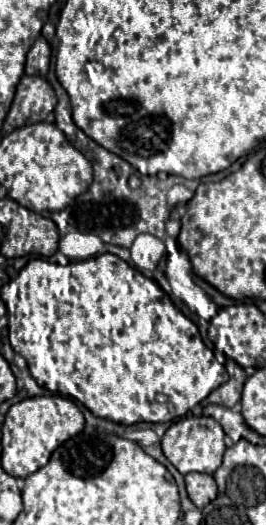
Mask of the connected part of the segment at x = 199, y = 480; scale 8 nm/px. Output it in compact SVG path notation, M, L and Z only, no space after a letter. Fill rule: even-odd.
M187 473L185 475L185 485L187 485L187 493L189 499L203 509L207 503L211 503L217 497L217 485L213 475L207 473Z

